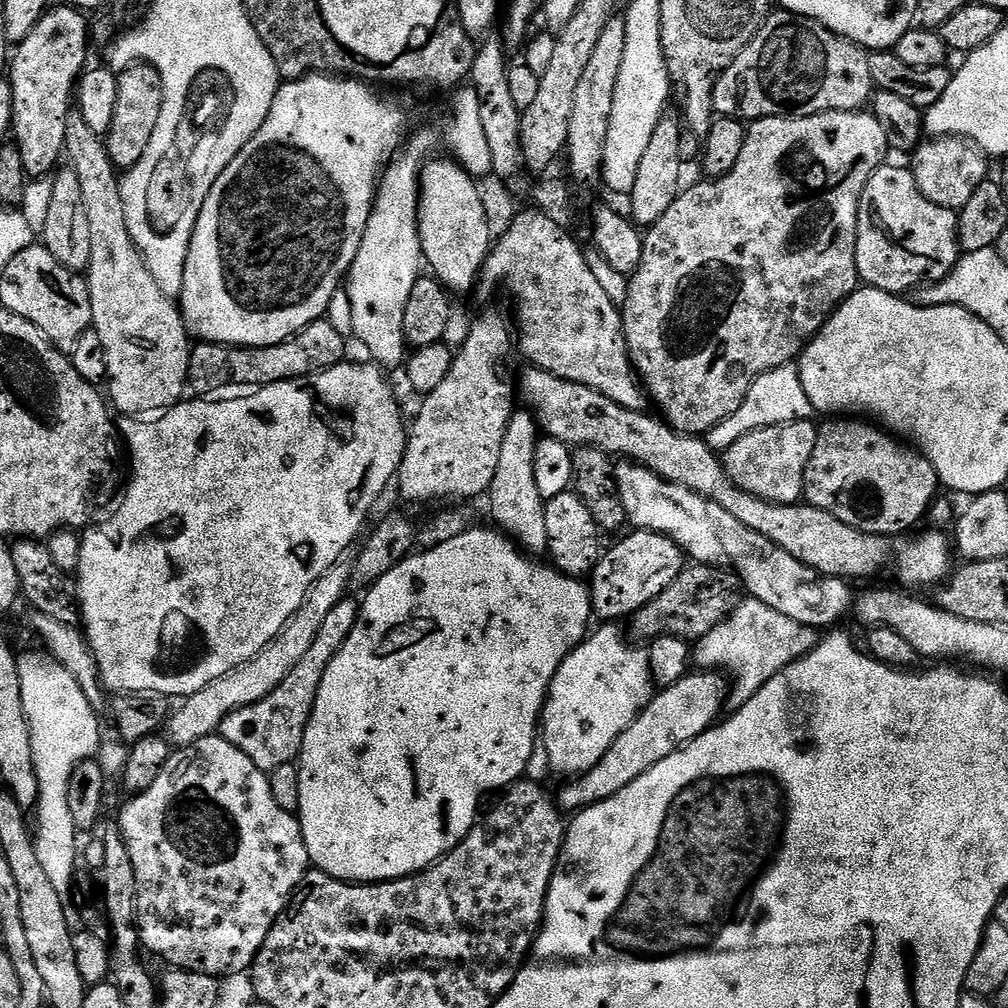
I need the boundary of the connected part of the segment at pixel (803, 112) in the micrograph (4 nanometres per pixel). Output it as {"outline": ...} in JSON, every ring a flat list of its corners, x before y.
{"outline":[[783,10,773,11,768,19,764,21,760,31,756,33,756,37,741,50,738,58,734,58,732,65,717,76,712,94,713,113,720,118,735,118,741,122,751,122,762,118,774,118,775,116,813,116,819,112,855,112,863,109,874,95,868,58,869,53,860,45,850,42,845,36,835,36,829,28,822,26,816,20,808,20,804,16,795,16,794,13]]}

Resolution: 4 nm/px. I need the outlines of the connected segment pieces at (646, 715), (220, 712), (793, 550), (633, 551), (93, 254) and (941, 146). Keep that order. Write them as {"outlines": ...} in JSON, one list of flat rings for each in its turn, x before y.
{"outlines":[[[704,670,699,674,701,676,683,676,674,682,674,686,657,691,641,710,637,720,622,734,618,734,614,746,602,754,602,762,584,775,565,783,568,785,561,790,560,800,558,796,559,807,565,813,575,814,582,808,589,808,618,794,618,790,626,790,634,778,642,778,646,770,658,766,658,762,670,758,670,754,694,742,694,738,713,727,721,719,720,711,726,708,726,680,715,670]],[[341,562,326,570,322,578,313,582,312,589,306,594,302,606,298,606,290,622,286,622,286,626,282,626,282,630,275,638,262,650,258,650,258,654,254,654,250,662,230,670,230,674,222,674,222,678,210,682,210,686,187,697,181,703,184,705,177,712,175,709,169,715,166,721,167,739,176,746,187,746,198,742,202,738,213,735,219,729,220,723,230,714,254,702,262,702,266,694,278,690,278,686,282,686,282,682,290,678,294,666,298,666,298,662,306,658,310,646,314,646,314,638,318,638,318,630,322,630,322,622,326,622,326,614,330,614,330,610,334,610,334,606,338,606,338,602,345,599,351,582,351,563]],[[528,366,525,369,524,377,520,380,524,400,529,404,527,407,537,425,543,431,545,428,548,431,545,433,551,439,561,440,569,446,596,448,609,457,640,464,666,482,713,500,718,506,722,506,722,510,730,510,730,514,734,514,734,518,738,518,742,526,762,534,770,542,786,550,786,554,794,554,798,562,818,570,824,576,839,576,849,581,864,580,867,576,878,575,892,560,896,567,896,576,905,584,905,589,932,590,945,583,953,571,954,548,949,537,947,540,940,533,943,531,932,530,936,532,928,532,925,536,913,535,897,542,886,536,854,530,844,522,838,522,838,518,834,518,829,512,818,510,807,502,771,504,768,500,743,492,729,479,721,457,699,435,681,434,655,415,652,417,644,412,626,410,586,386,563,380,541,368]],[[629,531,625,540,620,540,612,549,605,551,596,563,596,569,590,573,590,591,592,594,592,610,604,622,620,622,620,619,631,618,640,608,646,606,651,599,658,597,686,567,684,552,668,536,657,532]],[[69,115,67,122,63,155,66,157,67,167,74,170,74,178,78,178,82,210,86,214,86,223,90,226,90,262,86,269,86,279,92,307,91,331,98,334,102,350,106,352,106,396,111,407,121,412,121,417,144,418,149,414,160,414,181,403,189,387,188,363,192,357,192,348,188,344,188,325,184,323,179,307,170,297,162,294,162,290,158,290,158,282,154,282,150,270,144,264,144,257,132,241,132,235,126,226,126,210,122,206,118,174,104,149,103,139,89,131,80,121,79,115]],[[954,136,928,138,915,149,916,161,910,164,912,177,916,180,918,190,930,202,943,208,959,210,970,202,970,194,985,183,989,161,979,148,969,141]]]}

